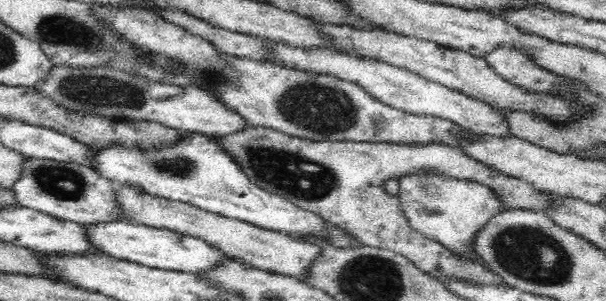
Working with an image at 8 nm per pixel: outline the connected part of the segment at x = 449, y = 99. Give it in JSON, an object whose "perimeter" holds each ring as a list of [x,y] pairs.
{"perimeter":[[[264,38],[263,56],[274,65],[294,68],[318,75],[330,75],[340,80],[352,82],[363,88],[374,100],[387,104],[392,108],[405,111],[412,115],[437,117],[454,122],[460,128],[470,132],[482,132],[491,136],[506,136],[510,134],[510,124],[502,119],[492,105],[472,98],[460,91],[436,84],[419,74],[402,67],[386,64],[378,59],[358,56],[356,53],[345,53],[328,47],[302,47]]]}

